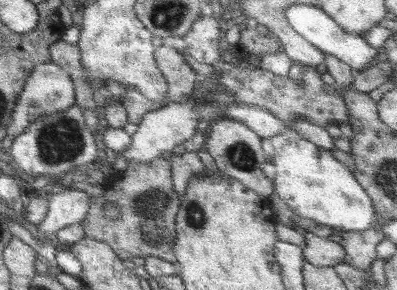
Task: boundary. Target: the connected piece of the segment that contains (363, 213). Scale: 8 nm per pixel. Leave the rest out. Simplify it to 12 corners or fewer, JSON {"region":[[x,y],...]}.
{"region":[[289,126],[263,139],[274,193],[340,232],[378,223],[330,150]]}

